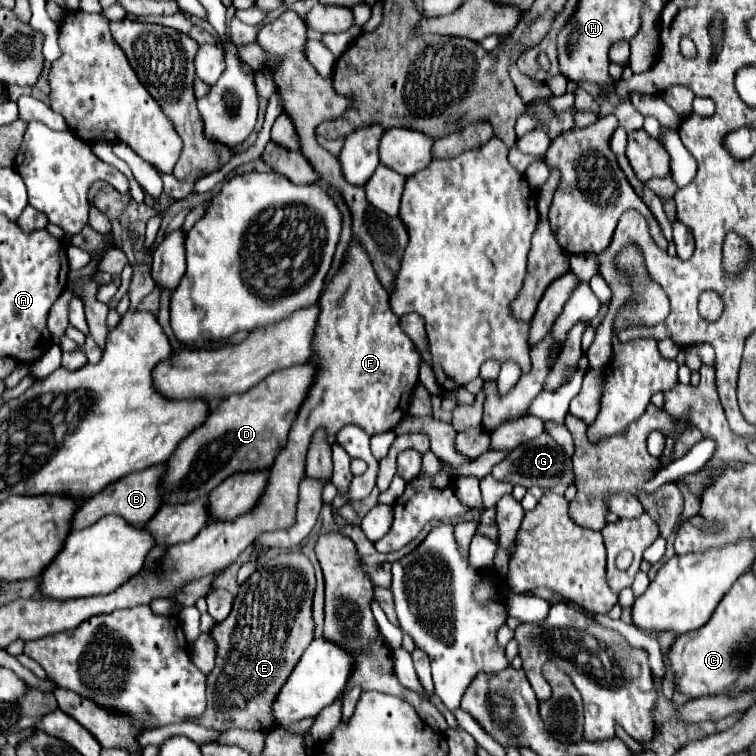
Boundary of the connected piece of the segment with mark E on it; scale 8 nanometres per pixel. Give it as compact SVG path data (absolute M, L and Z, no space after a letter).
M284 552L274 556L240 586L234 598L232 612L224 622L218 622L210 632L218 646L216 666L206 680L206 698L208 698L206 714L202 714L202 722L196 724L214 730L250 728L270 732L276 728L270 714L270 704L314 638L314 622L312 622L314 588L316 588L314 568L302 552Z

